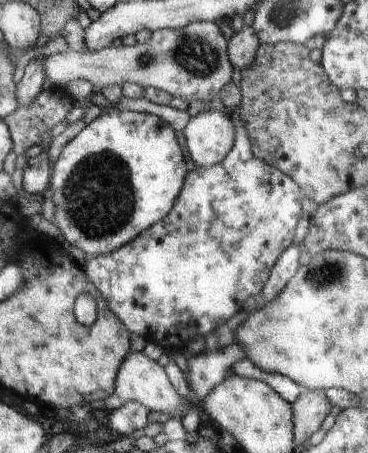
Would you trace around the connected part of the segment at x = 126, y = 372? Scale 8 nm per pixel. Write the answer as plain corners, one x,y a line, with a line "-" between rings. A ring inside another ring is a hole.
134,352
125,359
120,373
117,374
114,393
103,401
105,408
102,410
109,412
124,406
128,402
140,403
150,412
160,411
170,413
170,415
182,407
188,407
188,402
184,401
181,395
178,395
177,388
170,381
165,367
160,366
158,361
150,359
144,352

